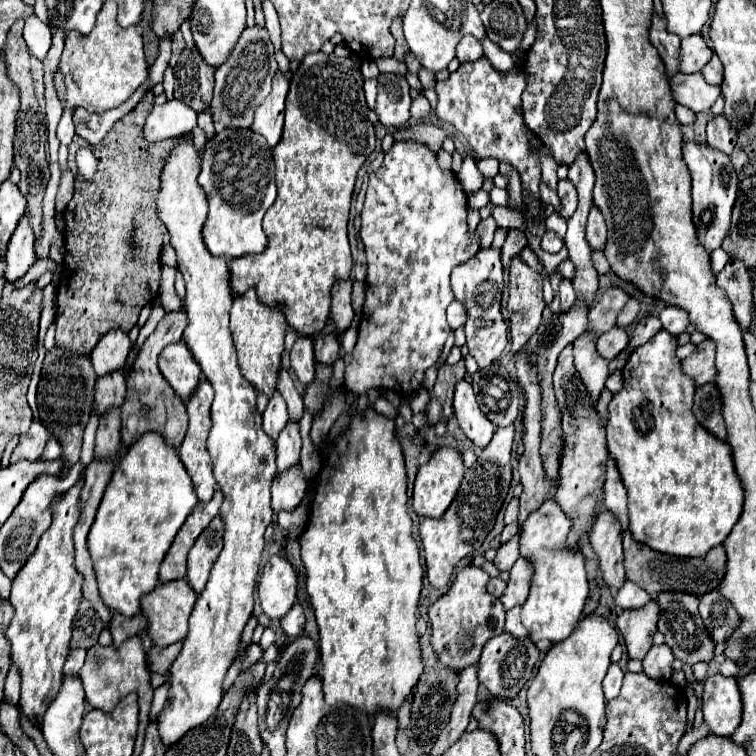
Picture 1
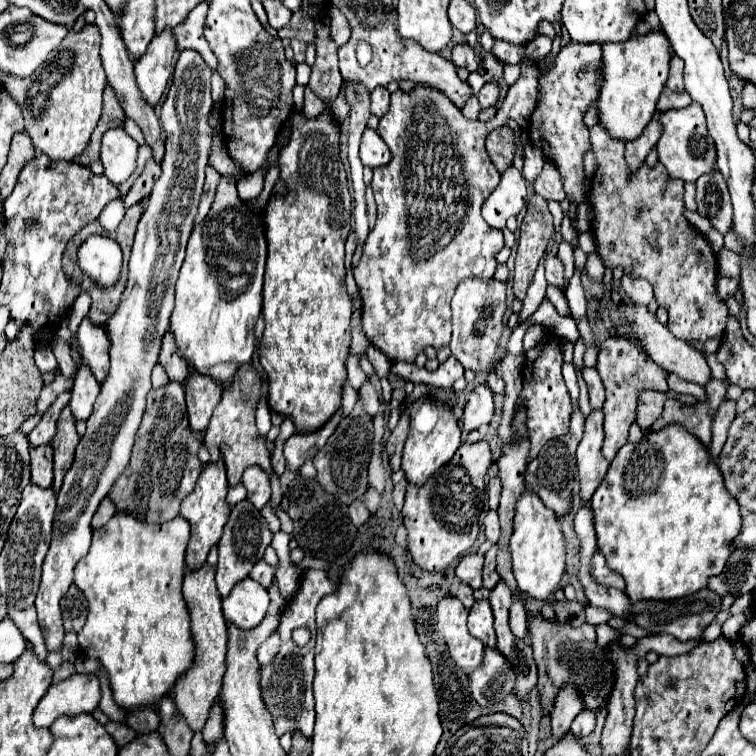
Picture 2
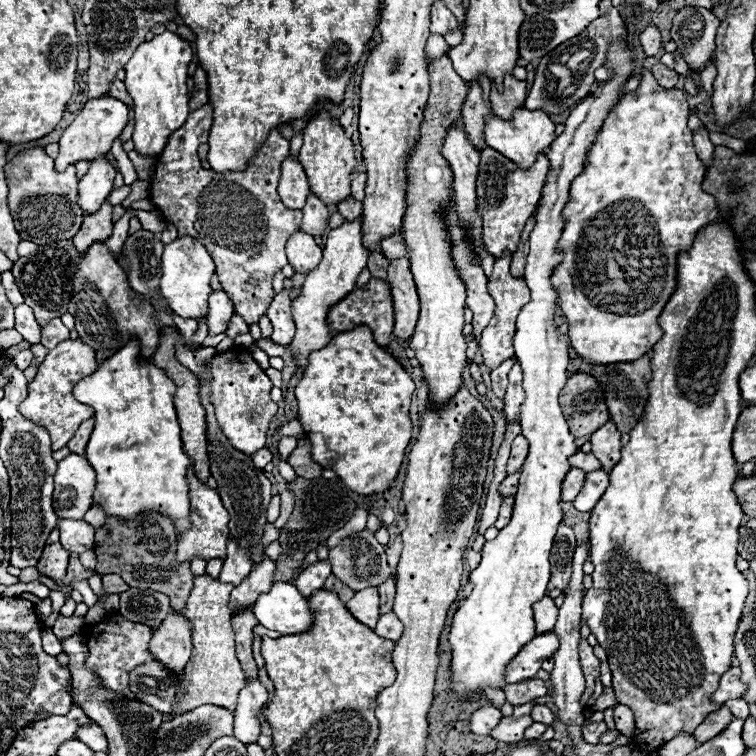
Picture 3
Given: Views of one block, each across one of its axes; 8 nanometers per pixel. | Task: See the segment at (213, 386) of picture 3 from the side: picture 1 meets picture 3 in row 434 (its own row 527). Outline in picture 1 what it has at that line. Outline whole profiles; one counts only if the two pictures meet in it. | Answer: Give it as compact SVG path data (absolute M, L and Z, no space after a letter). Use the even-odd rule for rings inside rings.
M184 134L184 138L170 150L160 172L156 206L160 220L170 232L170 244L178 256L178 270L186 284L184 312L188 316L188 326L184 330L184 342L216 392L212 402L208 452L214 466L214 478L224 494L220 516L226 524L226 532L224 550L210 572L204 592L198 594L194 604L190 630L182 642L182 650L168 670L168 700L158 714L158 732L164 748L170 748L188 730L204 724L222 700L222 680L236 656L240 634L252 616L264 530L272 524L274 514L270 508L270 484L276 476L276 442L264 436L262 416L256 412L256 390L240 376L238 356L232 348L228 312L234 296L228 288L228 264L224 258L208 254L204 240L200 240L200 228L208 214L206 196L196 182L200 168L202 156L192 142L192 134Z

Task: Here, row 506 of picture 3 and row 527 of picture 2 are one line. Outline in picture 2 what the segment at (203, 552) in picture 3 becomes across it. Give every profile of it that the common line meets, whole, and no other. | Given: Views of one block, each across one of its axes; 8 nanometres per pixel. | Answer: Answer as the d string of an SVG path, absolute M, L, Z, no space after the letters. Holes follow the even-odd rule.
M218 460L216 464L210 462L202 468L202 474L200 474L200 480L196 482L196 488L182 500L180 516L186 518L190 522L190 528L192 528L192 538L190 538L188 550L186 550L186 568L188 570L198 570L206 562L210 548L216 546L218 540L222 538L224 524L228 522L228 516L230 516L226 492L228 492L226 472L224 472L224 464L220 464L220 460Z

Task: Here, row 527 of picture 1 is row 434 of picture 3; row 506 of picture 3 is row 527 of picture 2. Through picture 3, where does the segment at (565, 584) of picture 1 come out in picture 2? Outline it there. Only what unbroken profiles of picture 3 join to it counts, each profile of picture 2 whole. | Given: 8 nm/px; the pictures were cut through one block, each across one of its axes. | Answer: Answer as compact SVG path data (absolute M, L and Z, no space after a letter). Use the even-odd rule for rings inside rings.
M524 492L516 502L514 514L514 534L510 538L512 562L514 562L514 578L518 582L520 592L546 600L550 594L558 590L558 584L566 570L566 540L560 530L560 522L556 512L546 508L536 492Z

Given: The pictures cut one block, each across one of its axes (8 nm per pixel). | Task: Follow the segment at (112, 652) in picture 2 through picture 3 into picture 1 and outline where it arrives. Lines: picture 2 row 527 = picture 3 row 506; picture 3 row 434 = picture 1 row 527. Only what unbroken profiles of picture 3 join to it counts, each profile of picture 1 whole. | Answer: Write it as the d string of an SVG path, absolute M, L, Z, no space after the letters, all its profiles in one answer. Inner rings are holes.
M142 436L136 444L132 444L132 448L128 448L124 458L114 468L112 480L106 486L104 498L96 512L96 520L88 532L88 552L94 562L100 598L112 612L136 616L142 610L140 598L158 586L158 570L162 558L166 556L174 536L196 504L198 498L194 494L192 480L176 448L160 442L160 436Z

